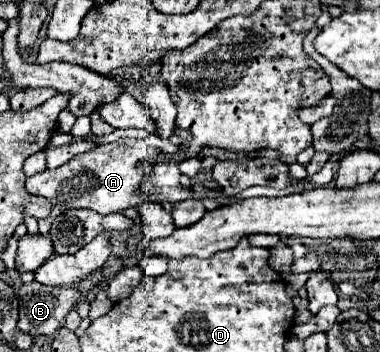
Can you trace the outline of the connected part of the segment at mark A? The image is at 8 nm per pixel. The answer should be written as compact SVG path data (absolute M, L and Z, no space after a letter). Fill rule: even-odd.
M119 139L109 145L99 145L87 153L79 153L71 161L53 171L43 171L35 177L29 177L25 189L31 195L45 197L53 205L51 215L39 221L39 233L47 237L53 219L69 209L91 209L99 215L109 215L139 205L139 201L145 201L145 197L139 197L139 181L143 181L145 177L143 159L145 159L143 141Z

